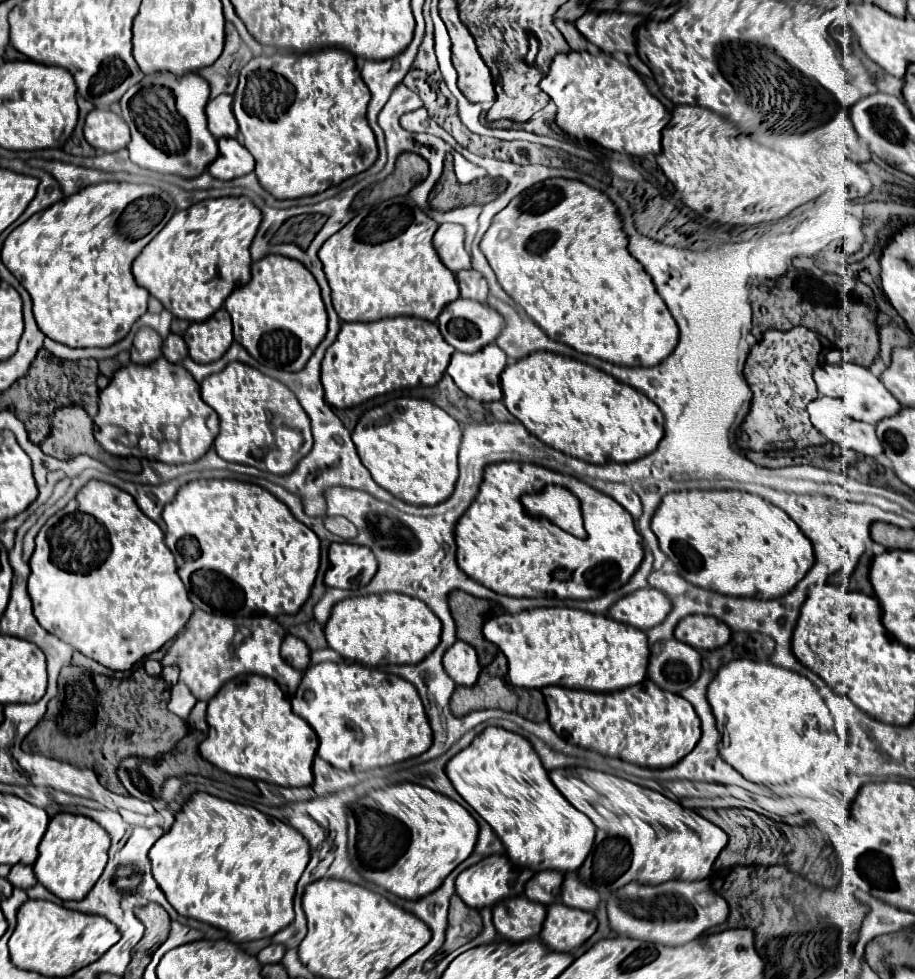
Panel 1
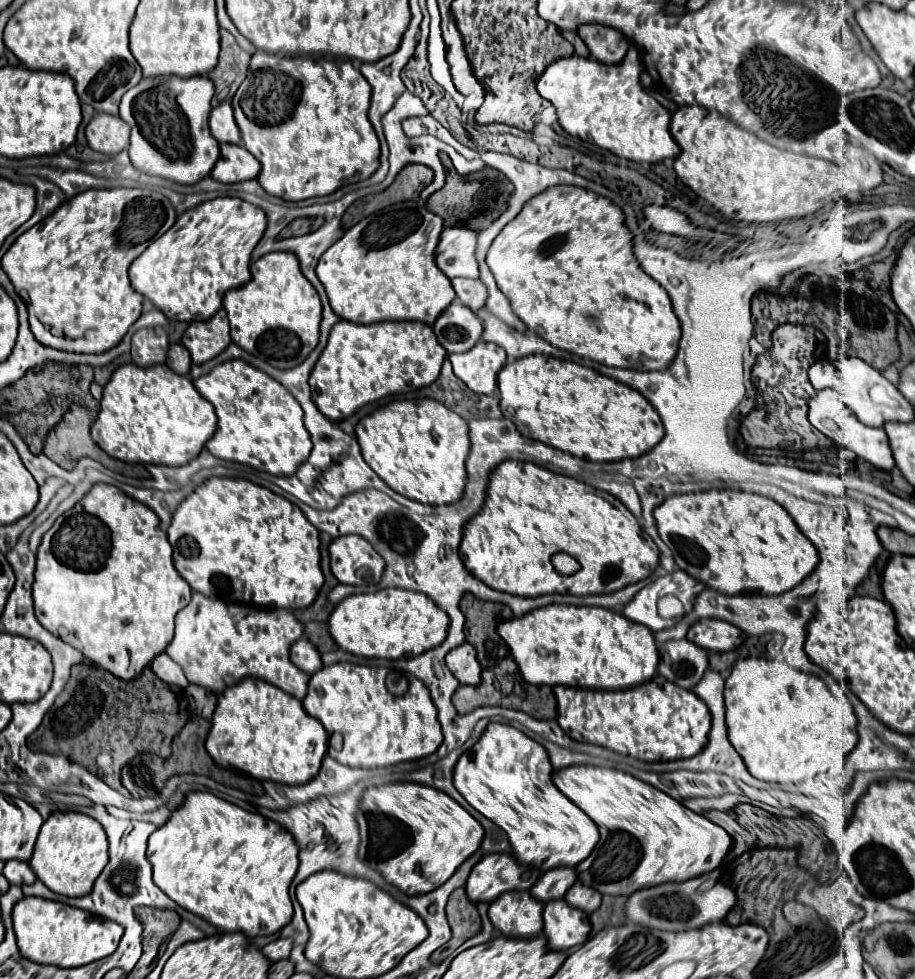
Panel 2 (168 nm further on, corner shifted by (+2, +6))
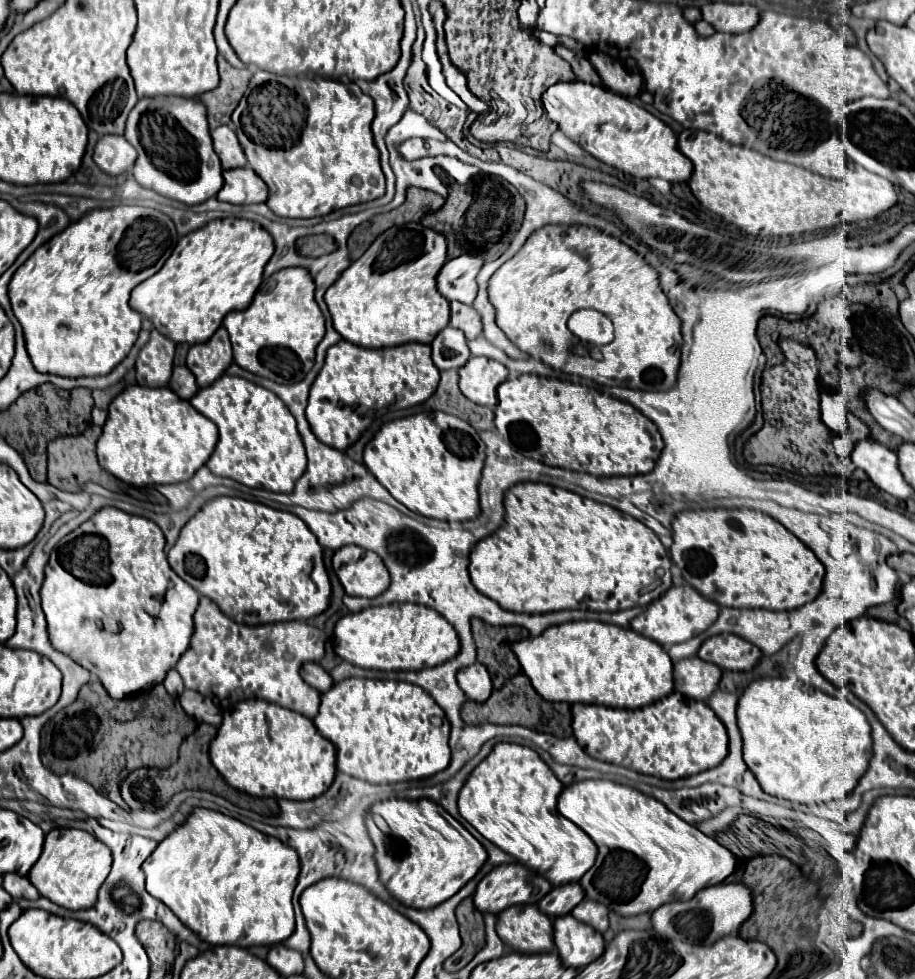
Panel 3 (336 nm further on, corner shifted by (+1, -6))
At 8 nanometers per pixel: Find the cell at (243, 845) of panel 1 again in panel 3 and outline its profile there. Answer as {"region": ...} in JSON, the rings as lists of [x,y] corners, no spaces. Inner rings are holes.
{"region":[[[202,807],[194,809],[186,823],[178,825],[142,863],[142,871],[146,875],[146,891],[168,905],[170,911],[206,943],[240,945],[244,939],[250,939],[250,947],[274,945],[294,933],[292,891],[300,871],[296,851],[234,817]]]}

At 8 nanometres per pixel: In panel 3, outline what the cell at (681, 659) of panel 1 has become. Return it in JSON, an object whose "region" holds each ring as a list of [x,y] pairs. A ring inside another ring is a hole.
{"region":[[[690,657],[674,665],[674,689],[690,699],[708,701],[718,689],[720,677],[722,669],[700,657]]]}

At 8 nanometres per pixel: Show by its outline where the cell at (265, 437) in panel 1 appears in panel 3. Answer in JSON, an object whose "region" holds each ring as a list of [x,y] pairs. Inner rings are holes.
{"region":[[[222,375],[214,385],[200,389],[198,395],[194,395],[194,399],[190,399],[190,403],[194,405],[194,409],[198,413],[202,413],[204,417],[208,417],[210,421],[214,421],[218,425],[218,431],[220,431],[218,445],[206,463],[206,467],[214,475],[234,479],[246,487],[262,487],[262,489],[276,491],[276,493],[290,493],[294,489],[294,483],[306,471],[306,451],[304,451],[300,433],[296,429],[296,419],[278,395],[274,395],[272,391],[268,391],[256,383],[250,383],[242,377]]]}

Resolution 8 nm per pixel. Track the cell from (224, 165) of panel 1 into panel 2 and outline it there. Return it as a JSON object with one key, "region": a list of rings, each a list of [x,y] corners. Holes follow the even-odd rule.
{"region":[[[221,143],[221,157],[211,171],[211,177],[221,183],[235,183],[255,179],[259,175],[259,169],[261,165],[249,151],[245,151],[243,145]]]}

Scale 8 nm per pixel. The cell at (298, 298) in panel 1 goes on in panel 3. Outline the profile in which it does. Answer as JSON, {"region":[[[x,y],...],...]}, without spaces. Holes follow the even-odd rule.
{"region":[[[290,267],[266,279],[252,303],[244,311],[234,311],[224,317],[234,361],[260,377],[276,383],[298,383],[314,365],[316,345],[324,337],[324,315],[314,299],[314,279],[302,267]]]}

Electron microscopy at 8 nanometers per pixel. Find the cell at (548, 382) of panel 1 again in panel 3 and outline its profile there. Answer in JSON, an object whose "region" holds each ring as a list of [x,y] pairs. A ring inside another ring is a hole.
{"region":[[[520,375],[498,389],[494,425],[518,453],[550,467],[590,473],[594,477],[650,473],[662,453],[656,425],[638,409],[596,389],[538,375]]]}

